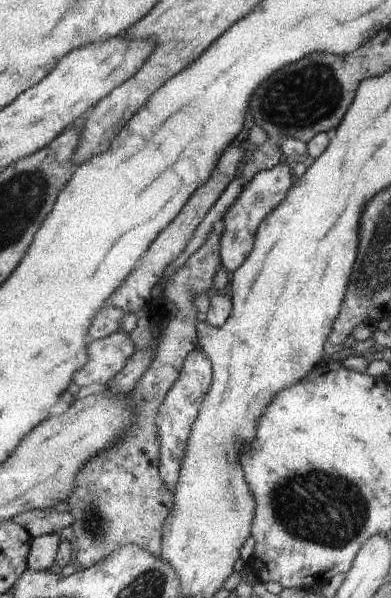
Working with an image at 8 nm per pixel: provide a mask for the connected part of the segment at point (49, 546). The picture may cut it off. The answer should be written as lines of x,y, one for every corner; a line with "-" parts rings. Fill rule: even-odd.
56,534
34,537
27,556
27,568
34,572
53,572
61,539
62,536

